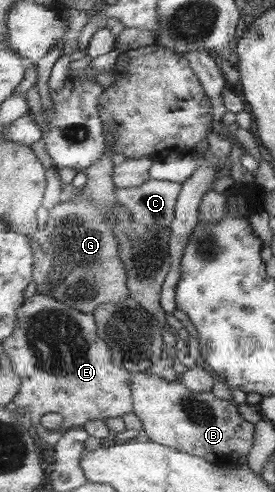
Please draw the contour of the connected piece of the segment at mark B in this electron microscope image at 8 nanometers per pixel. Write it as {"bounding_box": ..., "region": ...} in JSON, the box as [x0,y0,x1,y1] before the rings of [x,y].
{"bounding_box":[132,370,256,466],"region":[[[151,370],[132,373],[132,393],[134,413],[143,423],[146,439],[196,455],[217,466],[249,464],[256,424],[245,420],[231,401],[221,400],[213,392],[195,392],[183,381],[168,381]]]}

